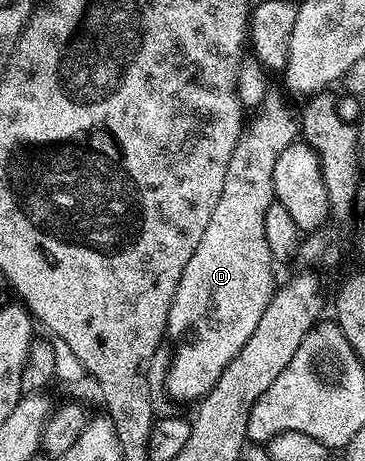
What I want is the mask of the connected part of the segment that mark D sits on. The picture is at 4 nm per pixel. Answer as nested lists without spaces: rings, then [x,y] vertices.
[[[263,111],[255,119],[255,124],[248,126],[239,136],[239,143],[229,157],[229,169],[225,173],[225,189],[211,211],[209,225],[193,253],[189,265],[181,273],[177,293],[169,305],[169,321],[166,338],[171,343],[171,368],[167,371],[167,395],[179,403],[191,403],[203,398],[217,385],[217,377],[225,373],[225,365],[241,353],[241,345],[249,341],[261,313],[271,304],[271,297],[277,290],[275,283],[276,264],[269,253],[269,241],[265,241],[265,213],[269,205],[275,202],[273,189],[273,165],[277,157],[289,149],[289,145],[300,138],[301,128],[296,116],[287,111]]]

